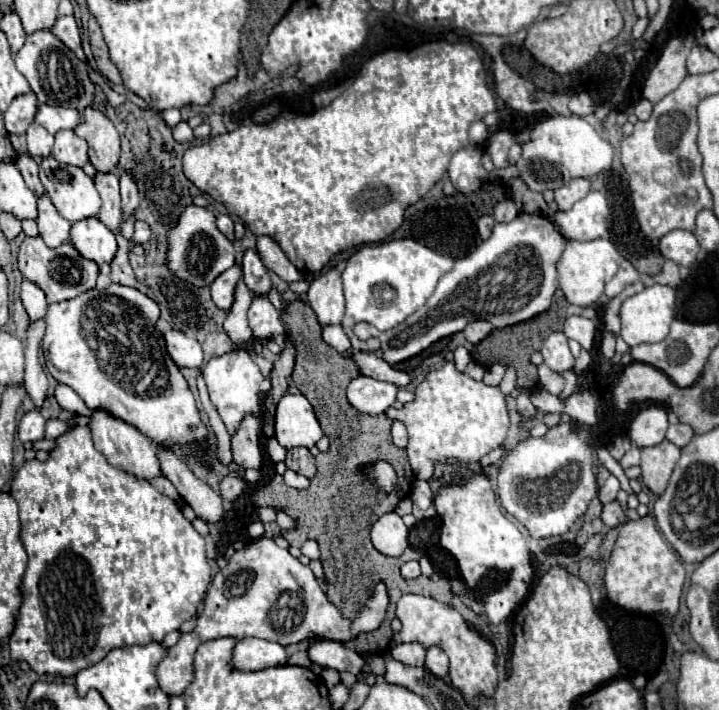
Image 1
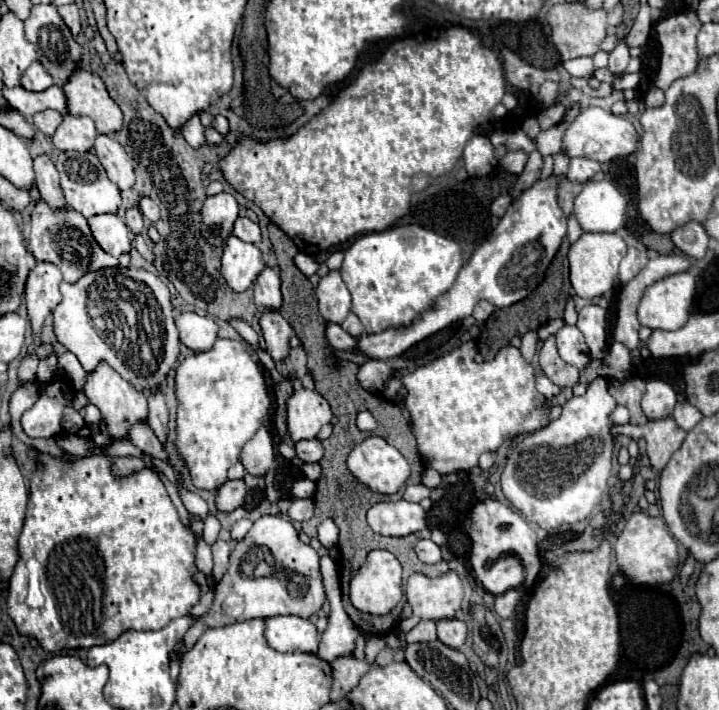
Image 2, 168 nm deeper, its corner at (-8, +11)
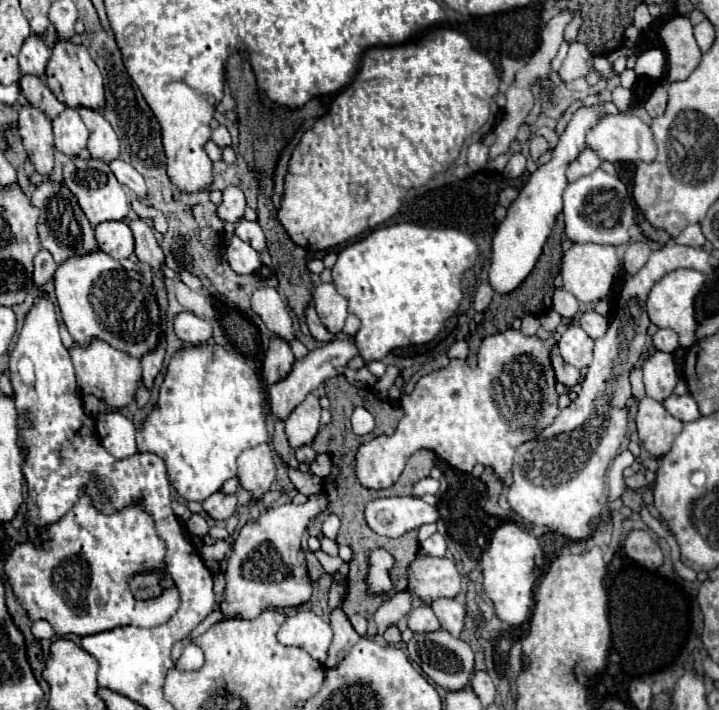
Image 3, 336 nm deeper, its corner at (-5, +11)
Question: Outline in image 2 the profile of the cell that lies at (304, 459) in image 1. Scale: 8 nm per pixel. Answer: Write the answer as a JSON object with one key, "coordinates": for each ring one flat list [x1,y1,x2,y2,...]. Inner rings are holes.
{"coordinates":[[311,438,311,440,299,440,295,444,295,452,297,456,303,460,303,462,319,462,325,454,321,442,317,438]]}

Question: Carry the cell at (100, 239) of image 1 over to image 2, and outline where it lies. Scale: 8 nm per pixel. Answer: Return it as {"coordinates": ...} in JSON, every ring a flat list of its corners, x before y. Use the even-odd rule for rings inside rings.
{"coordinates":[[95,214,89,218,89,228,97,244,111,256,119,258,131,250,131,232,117,214]]}

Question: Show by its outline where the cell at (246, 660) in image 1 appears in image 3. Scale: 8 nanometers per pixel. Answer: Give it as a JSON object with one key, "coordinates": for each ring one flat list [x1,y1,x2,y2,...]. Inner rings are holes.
{"coordinates":[[310,610,290,616,278,632,278,640,284,646,304,648,320,664,328,658,328,646,332,642,332,628,328,620,316,616]]}

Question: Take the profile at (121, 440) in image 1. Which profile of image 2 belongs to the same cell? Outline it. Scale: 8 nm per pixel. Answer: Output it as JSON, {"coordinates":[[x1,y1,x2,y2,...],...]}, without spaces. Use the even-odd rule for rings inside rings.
{"coordinates":[[99,364,95,372,87,376,87,384,83,386,85,396,89,398,91,404,95,404,101,410,101,434,115,438,115,440,125,440,129,438,131,426,145,422,147,420,147,396,143,392,135,392,131,384,127,384,115,370,107,368,107,364]]}

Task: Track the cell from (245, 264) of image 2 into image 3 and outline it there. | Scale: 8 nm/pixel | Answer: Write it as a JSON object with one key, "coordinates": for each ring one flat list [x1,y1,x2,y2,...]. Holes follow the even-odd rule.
{"coordinates":[[232,236,226,250,226,258,236,274,252,274,262,264,260,254,250,244,242,242,238,236]]}

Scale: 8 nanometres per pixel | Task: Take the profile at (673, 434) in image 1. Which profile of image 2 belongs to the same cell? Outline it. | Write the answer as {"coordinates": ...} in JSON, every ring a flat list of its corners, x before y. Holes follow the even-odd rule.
{"coordinates":[[681,402,681,404,677,404,675,410,673,410,673,420,675,420,677,426,683,428,683,430,691,430,701,418,703,418,703,414,701,414,695,406,691,406,689,402]]}

